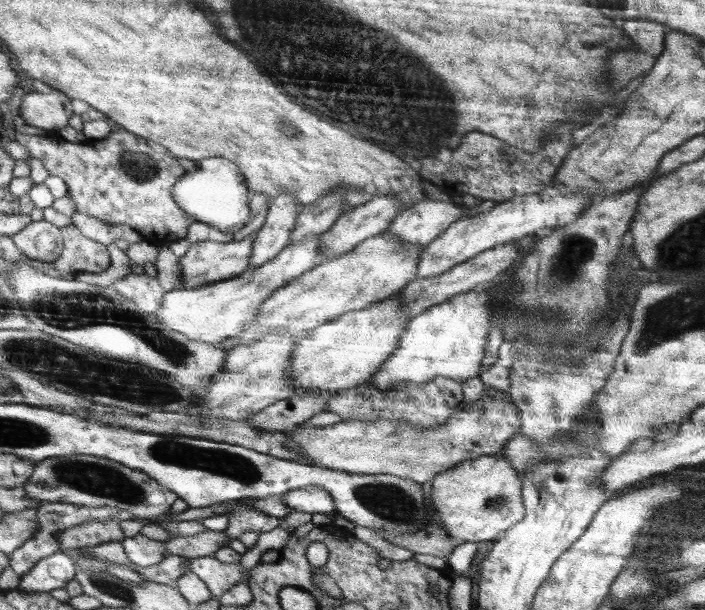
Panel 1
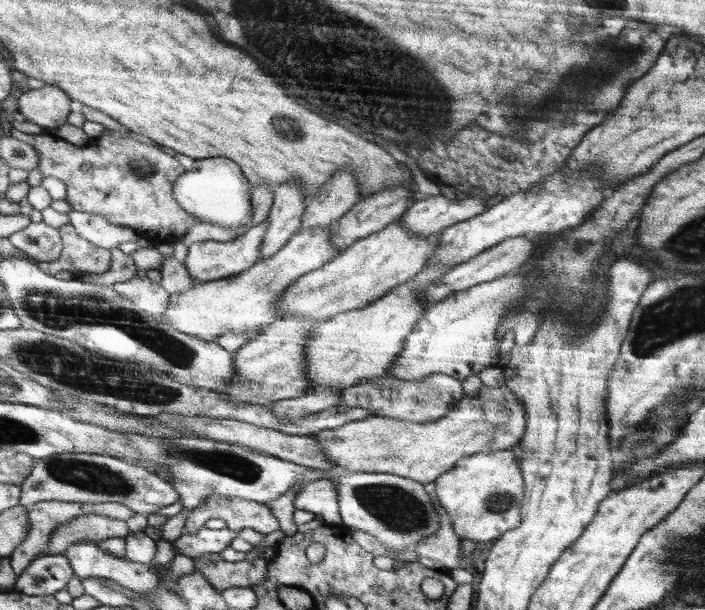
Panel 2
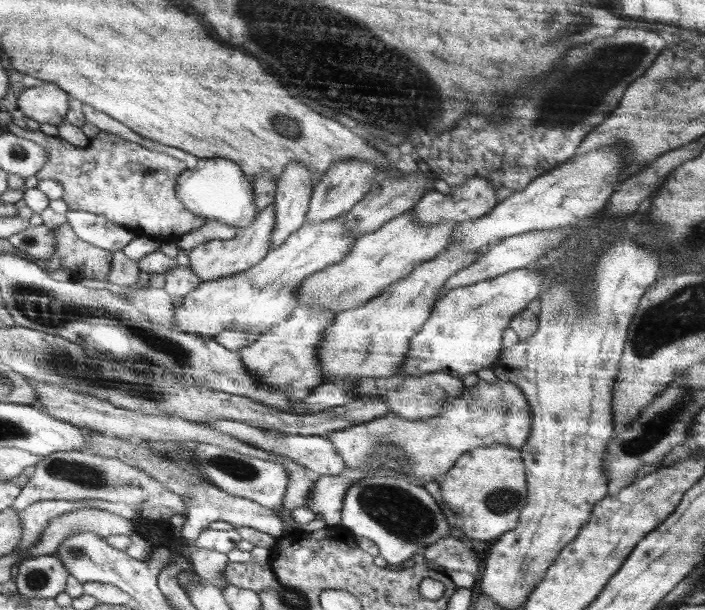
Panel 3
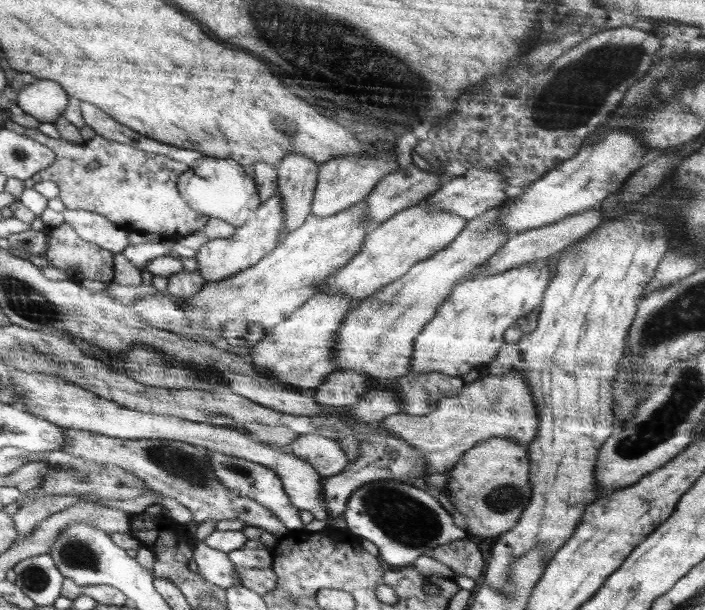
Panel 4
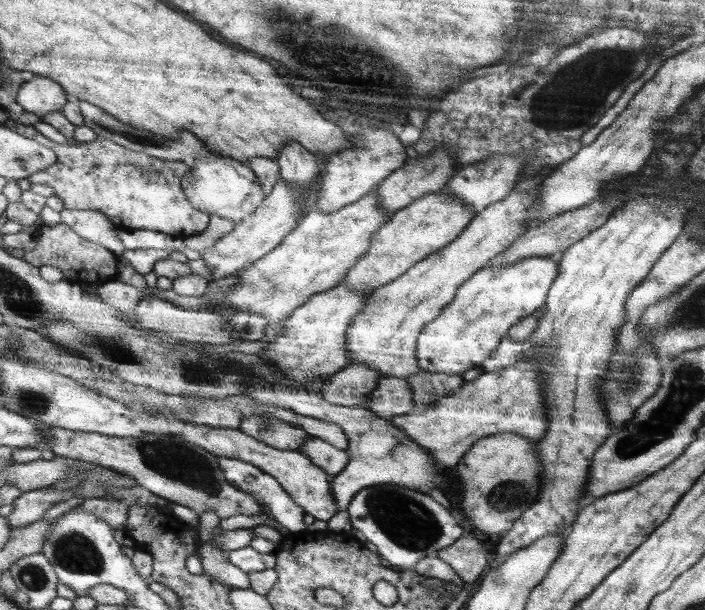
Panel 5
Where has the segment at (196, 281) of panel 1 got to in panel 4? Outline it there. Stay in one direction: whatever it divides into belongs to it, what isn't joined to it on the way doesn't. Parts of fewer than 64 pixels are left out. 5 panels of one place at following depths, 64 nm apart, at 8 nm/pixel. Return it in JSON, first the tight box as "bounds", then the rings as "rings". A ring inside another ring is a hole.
{"bounds":[193,190,286,282],"rings":[[[277,190],[272,198],[259,206],[248,222],[235,227],[235,233],[232,236],[226,239],[210,240],[196,252],[193,258],[197,262],[197,272],[204,280],[216,282],[250,269],[280,244],[283,230],[286,228],[285,220],[286,207],[283,206],[282,191]]]}

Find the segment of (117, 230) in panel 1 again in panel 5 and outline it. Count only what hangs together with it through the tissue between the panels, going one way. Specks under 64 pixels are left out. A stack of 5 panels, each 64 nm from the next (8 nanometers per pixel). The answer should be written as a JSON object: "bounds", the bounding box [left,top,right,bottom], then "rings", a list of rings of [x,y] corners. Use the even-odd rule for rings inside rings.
{"bounds":[61,208,125,256],"rings":[[[65,208],[61,216],[62,222],[75,228],[75,231],[85,240],[102,244],[112,250],[115,256],[125,252],[124,244],[113,232],[117,225],[105,212],[96,209]]]}

